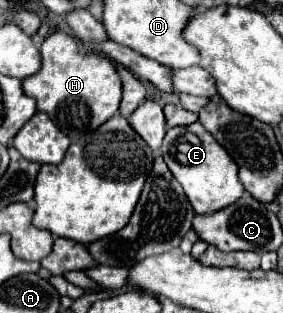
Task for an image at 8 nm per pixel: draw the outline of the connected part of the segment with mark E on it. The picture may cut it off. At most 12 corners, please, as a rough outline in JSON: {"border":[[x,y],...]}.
{"border":[[199,121],[163,139],[169,171],[195,213],[245,189],[237,163]]}

